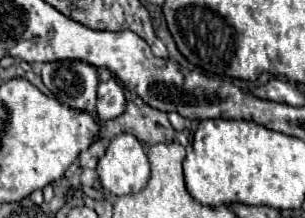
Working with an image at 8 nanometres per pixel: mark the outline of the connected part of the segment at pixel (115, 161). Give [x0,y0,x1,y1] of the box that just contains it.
[97,134,149,196]

